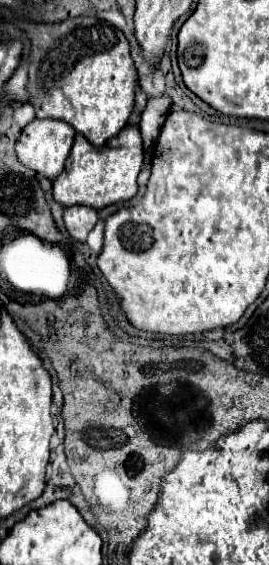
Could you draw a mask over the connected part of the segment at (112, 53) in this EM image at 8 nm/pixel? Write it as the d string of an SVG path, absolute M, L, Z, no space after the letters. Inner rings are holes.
M76 17L58 25L20 23L20 27L32 39L32 65L26 89L30 95L28 101L36 107L36 117L68 121L94 147L100 147L108 139L118 135L134 111L134 99L138 89L138 73L130 57L130 43L124 33L98 17Z

